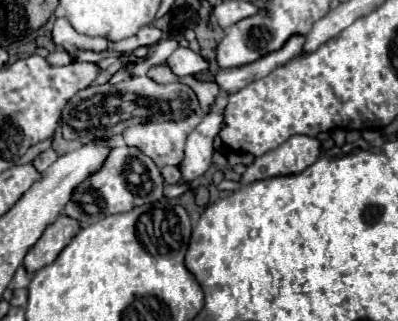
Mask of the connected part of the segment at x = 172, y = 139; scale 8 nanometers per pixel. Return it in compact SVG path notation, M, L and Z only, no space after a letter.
M194 113L182 121L146 123L124 131L124 141L130 147L140 149L158 167L178 165L182 161L182 147L188 133L200 123L200 115Z

